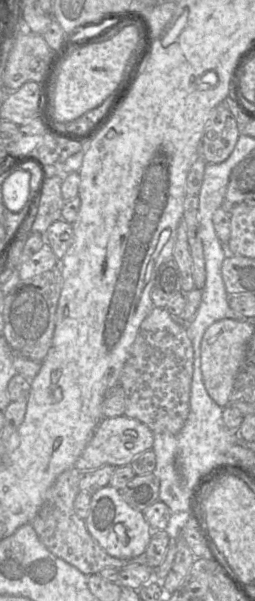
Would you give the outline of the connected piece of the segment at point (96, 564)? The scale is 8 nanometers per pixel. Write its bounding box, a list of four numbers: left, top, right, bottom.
[30,467,147,576]

